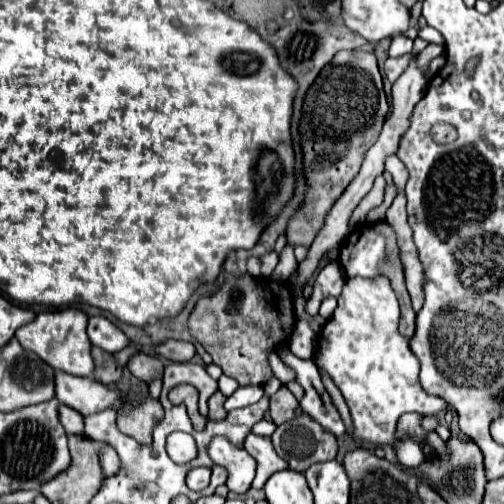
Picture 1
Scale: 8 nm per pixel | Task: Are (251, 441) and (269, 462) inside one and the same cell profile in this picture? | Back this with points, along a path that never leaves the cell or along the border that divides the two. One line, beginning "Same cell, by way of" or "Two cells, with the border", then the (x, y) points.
Same cell, by way of (265, 452)

